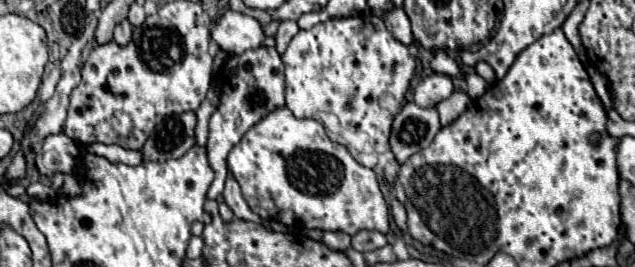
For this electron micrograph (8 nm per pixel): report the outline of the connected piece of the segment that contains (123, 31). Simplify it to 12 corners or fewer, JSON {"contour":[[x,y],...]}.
{"contour":[[128,19],[114,31],[114,41],[120,47],[130,43],[132,25]]}

